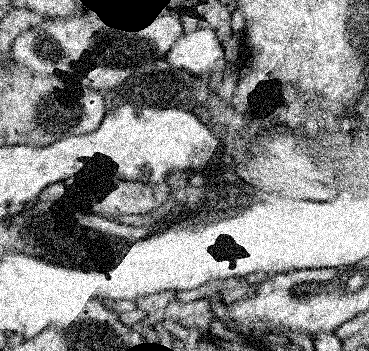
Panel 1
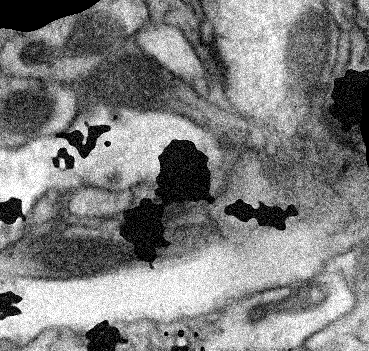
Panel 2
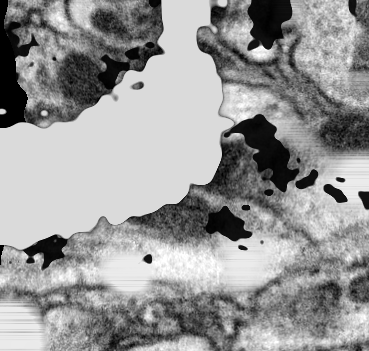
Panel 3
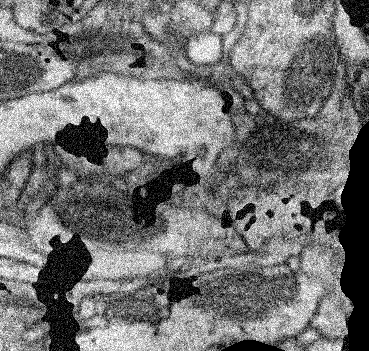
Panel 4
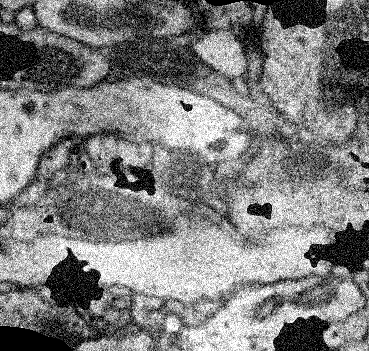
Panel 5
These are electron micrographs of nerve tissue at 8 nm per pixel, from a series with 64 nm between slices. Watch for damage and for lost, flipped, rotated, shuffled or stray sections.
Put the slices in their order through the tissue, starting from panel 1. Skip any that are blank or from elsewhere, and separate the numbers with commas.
1, 2, 5, 3, 4

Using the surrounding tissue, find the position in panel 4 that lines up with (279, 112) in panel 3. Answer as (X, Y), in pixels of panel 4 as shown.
(213, 119)

